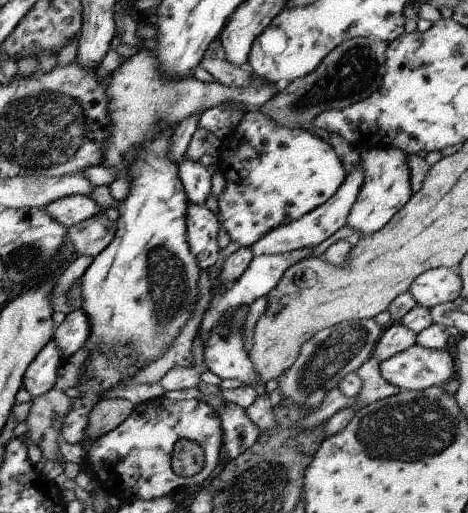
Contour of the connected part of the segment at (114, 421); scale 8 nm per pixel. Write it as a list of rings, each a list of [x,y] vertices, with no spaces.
[[[125,398],[102,399],[88,415],[86,440],[94,442],[120,426],[130,416],[134,407],[135,405]]]

